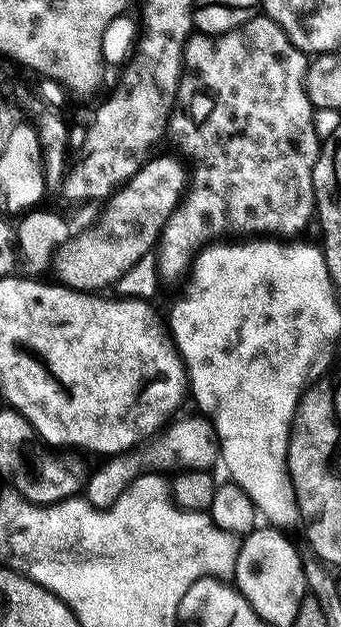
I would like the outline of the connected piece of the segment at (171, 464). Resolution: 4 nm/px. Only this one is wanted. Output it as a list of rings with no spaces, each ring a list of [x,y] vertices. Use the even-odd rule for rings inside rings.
[[[193,413],[187,419],[178,417],[162,428],[149,441],[137,446],[133,451],[124,451],[120,455],[111,455],[98,468],[89,472],[84,498],[94,507],[110,507],[124,493],[124,489],[137,475],[150,473],[177,473],[180,471],[210,471],[213,463],[220,459],[218,434],[209,419]]]

